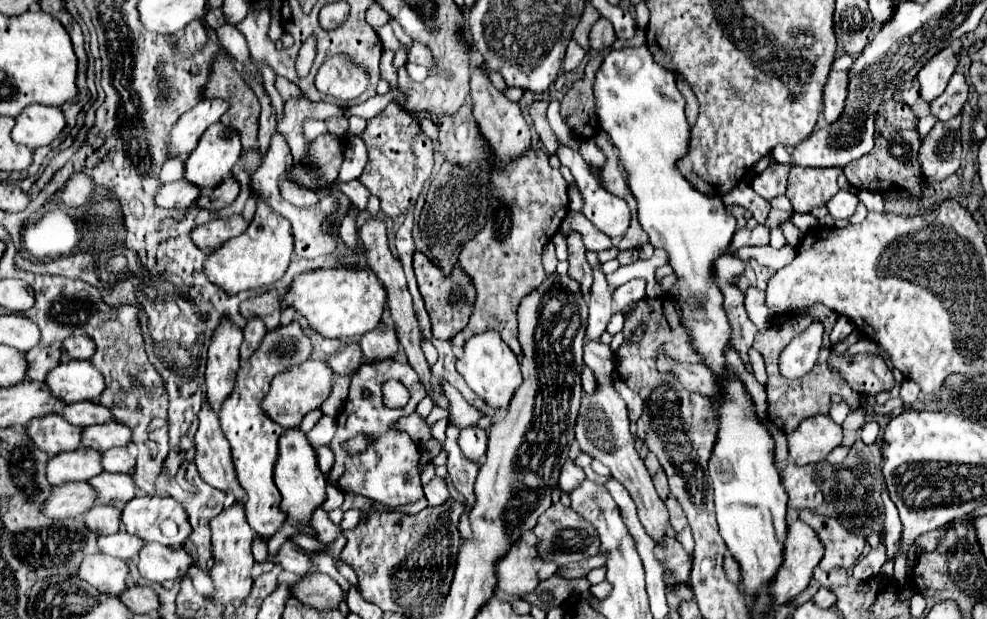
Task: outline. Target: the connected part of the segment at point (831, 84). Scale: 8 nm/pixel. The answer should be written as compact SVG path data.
M832 71L828 75L828 81L824 85L824 119L828 123L836 121L836 117L844 109L844 85L848 85L848 73L846 71Z

